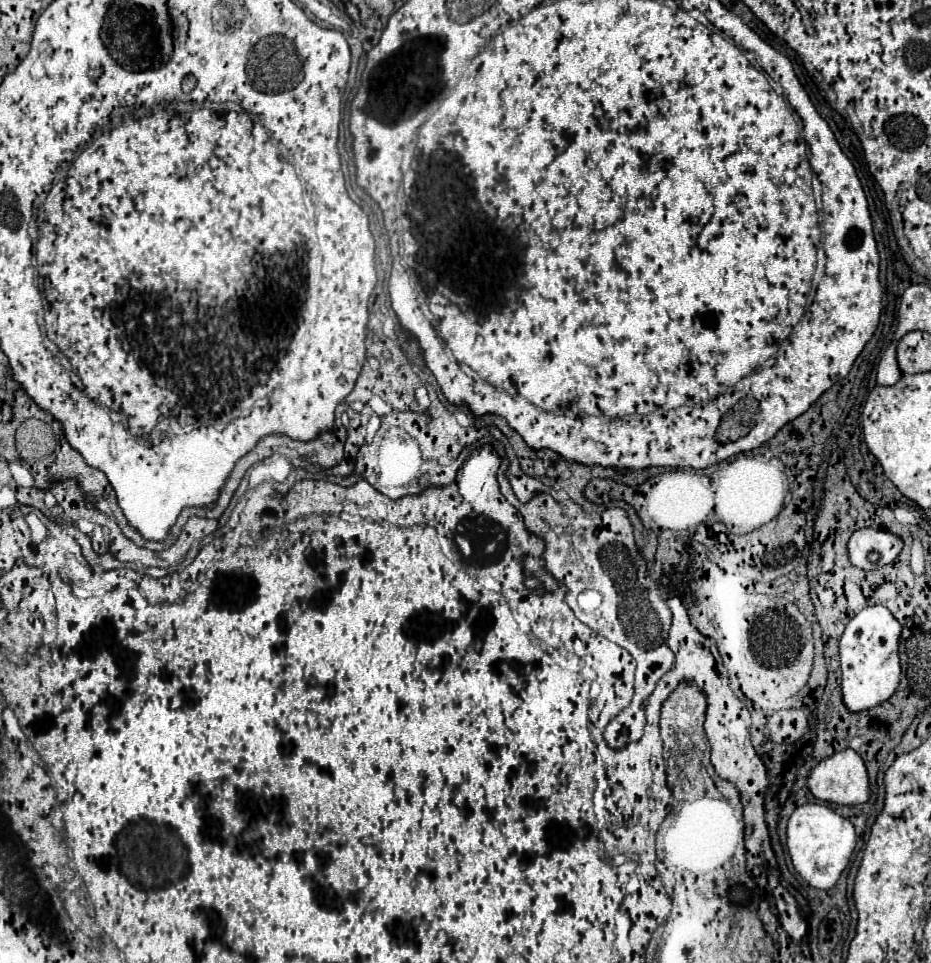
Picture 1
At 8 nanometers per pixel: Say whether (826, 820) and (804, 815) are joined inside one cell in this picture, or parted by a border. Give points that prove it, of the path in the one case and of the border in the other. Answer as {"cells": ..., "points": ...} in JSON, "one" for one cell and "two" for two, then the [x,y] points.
{"cells":"one","points":[[815,820]]}

